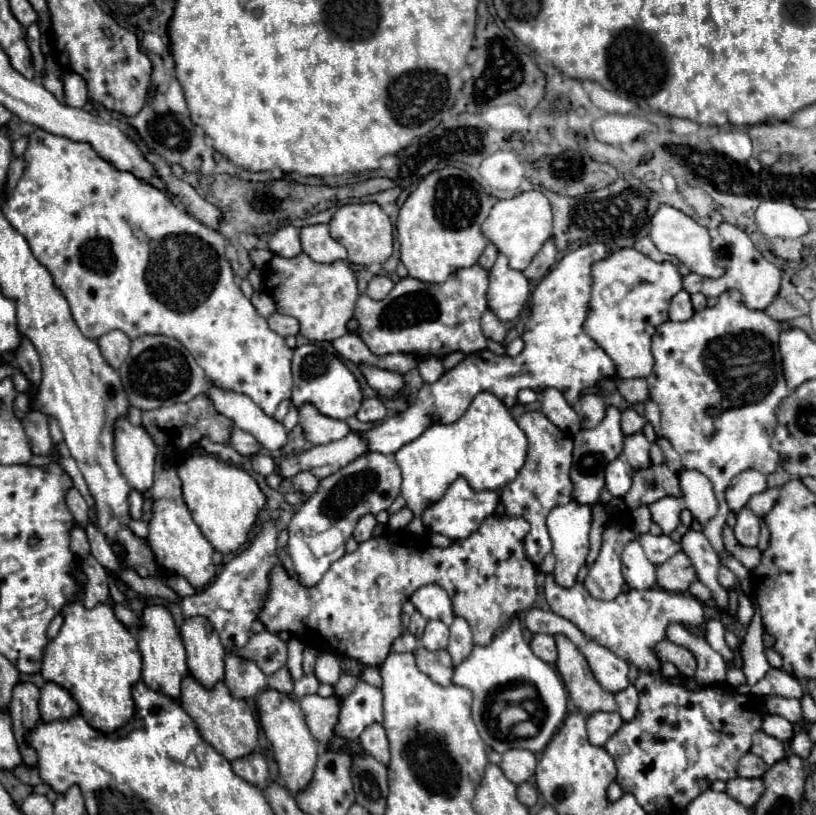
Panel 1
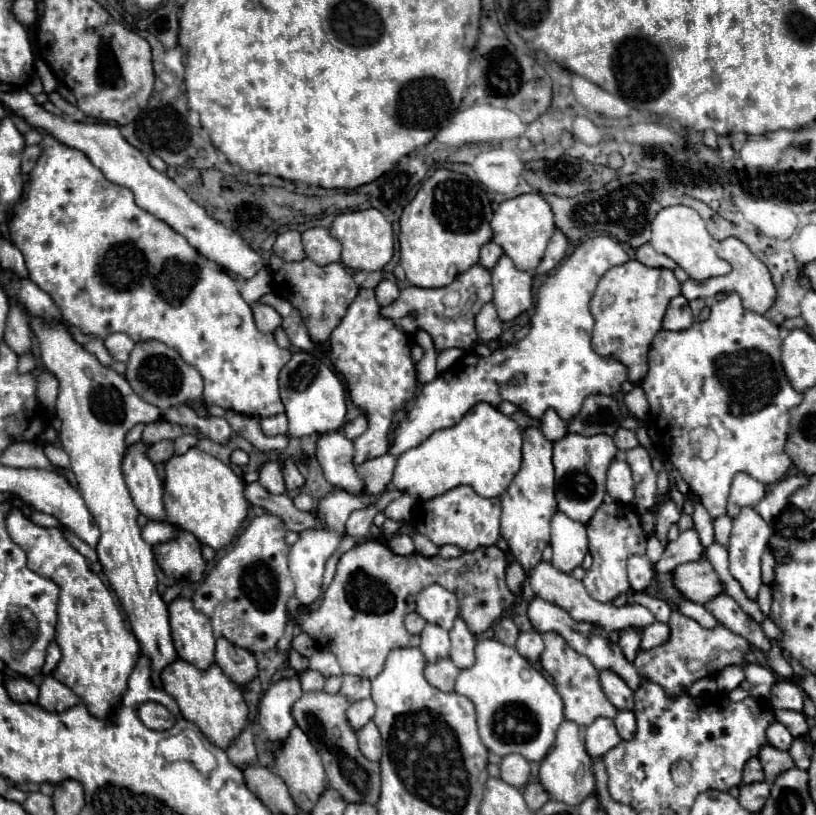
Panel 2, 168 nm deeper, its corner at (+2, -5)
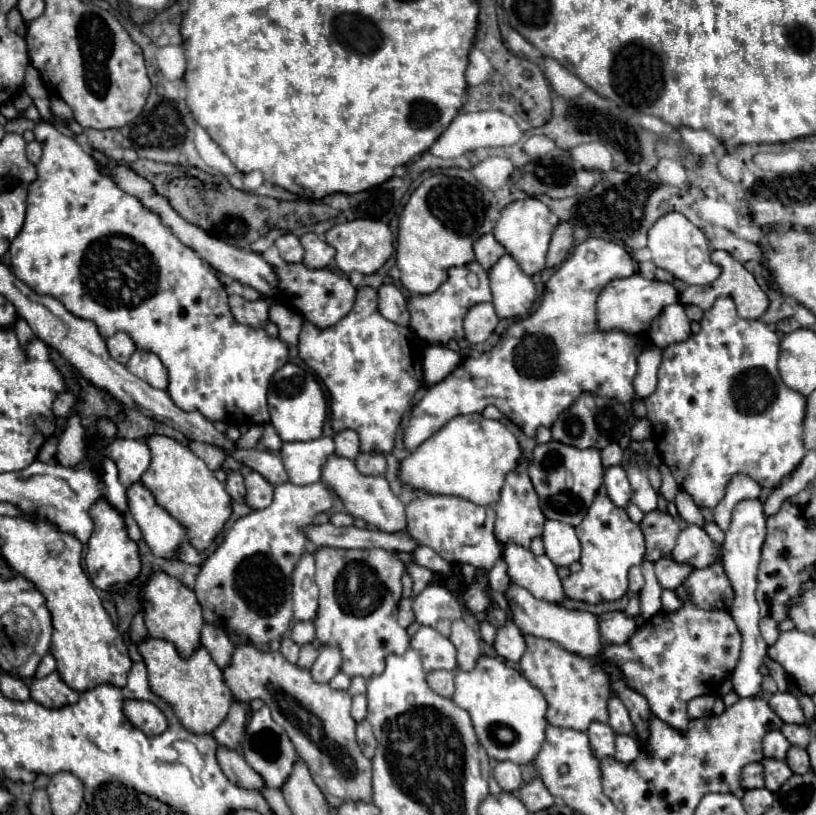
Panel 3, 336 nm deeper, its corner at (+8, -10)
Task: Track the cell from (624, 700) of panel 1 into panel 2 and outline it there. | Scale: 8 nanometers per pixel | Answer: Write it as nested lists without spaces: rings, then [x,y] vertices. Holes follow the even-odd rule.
[[[619,711],[619,715],[615,717],[615,727],[619,731],[621,739],[631,739],[635,735],[635,715],[633,711]]]

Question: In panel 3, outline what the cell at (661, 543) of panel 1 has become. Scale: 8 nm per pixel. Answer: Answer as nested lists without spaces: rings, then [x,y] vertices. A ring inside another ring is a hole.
[[[695,524],[681,530],[671,558],[679,564],[689,564],[693,568],[705,568],[715,562],[719,548],[711,542],[707,532]]]

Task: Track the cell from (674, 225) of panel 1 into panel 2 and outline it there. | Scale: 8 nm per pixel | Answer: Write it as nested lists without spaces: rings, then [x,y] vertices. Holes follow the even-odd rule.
[[[673,205],[673,207],[665,207],[657,213],[655,221],[651,223],[653,229],[653,237],[651,237],[651,245],[671,257],[691,279],[695,281],[705,281],[711,277],[719,277],[719,275],[727,275],[731,271],[731,265],[727,261],[723,261],[721,257],[717,257],[715,249],[711,247],[711,235],[705,229],[705,221],[699,217],[699,213],[691,207],[685,205]]]

